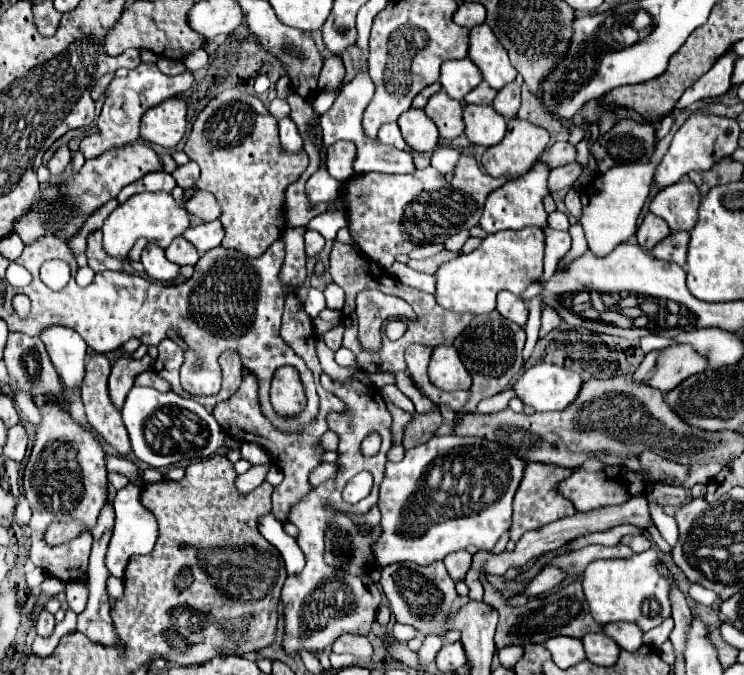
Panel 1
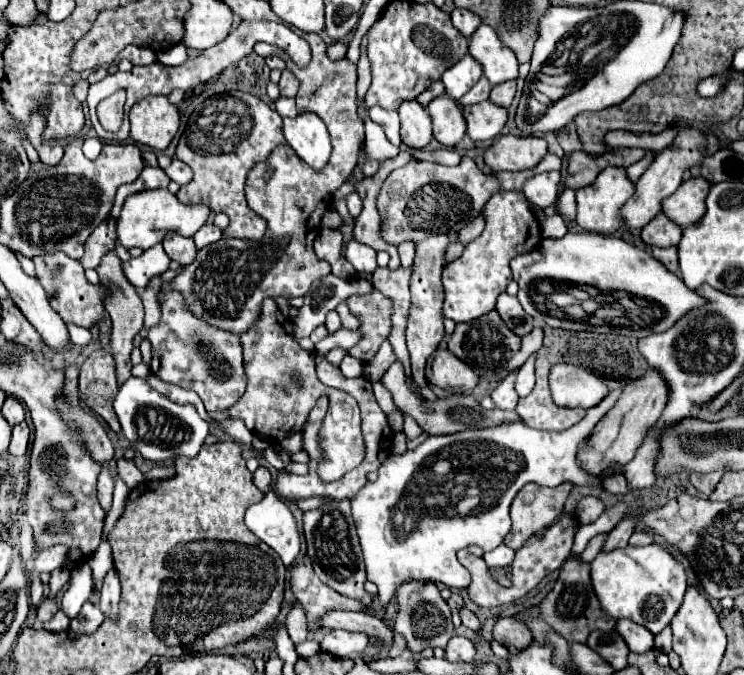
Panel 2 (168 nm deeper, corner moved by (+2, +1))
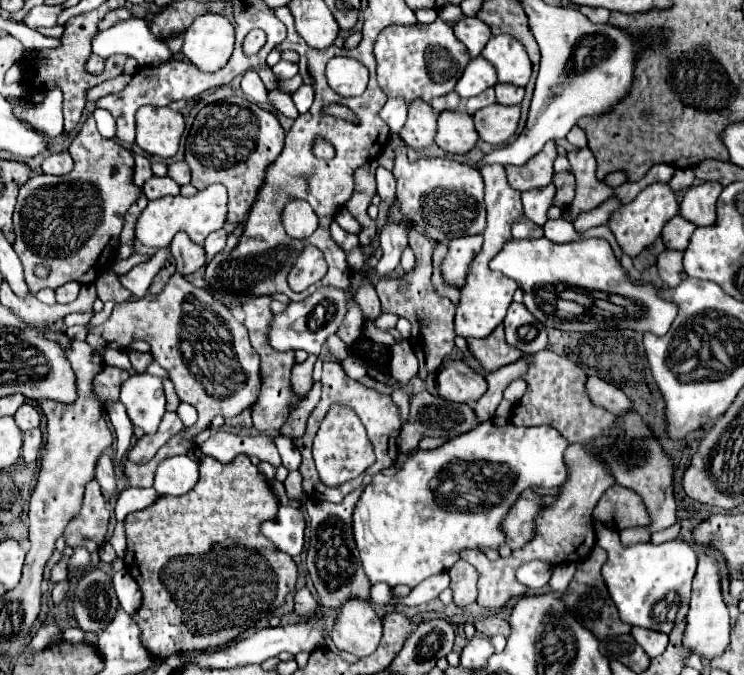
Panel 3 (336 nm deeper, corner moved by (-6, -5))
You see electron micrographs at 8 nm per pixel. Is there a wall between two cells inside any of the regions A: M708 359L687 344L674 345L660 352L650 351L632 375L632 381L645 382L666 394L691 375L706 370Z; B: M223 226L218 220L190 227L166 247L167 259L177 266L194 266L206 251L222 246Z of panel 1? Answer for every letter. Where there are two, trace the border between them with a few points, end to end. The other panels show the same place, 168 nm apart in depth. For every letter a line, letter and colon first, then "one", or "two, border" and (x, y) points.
A: two, border (659, 352), (653, 369), (645, 381)
B: two, border (183, 235), (193, 245), (200, 255)

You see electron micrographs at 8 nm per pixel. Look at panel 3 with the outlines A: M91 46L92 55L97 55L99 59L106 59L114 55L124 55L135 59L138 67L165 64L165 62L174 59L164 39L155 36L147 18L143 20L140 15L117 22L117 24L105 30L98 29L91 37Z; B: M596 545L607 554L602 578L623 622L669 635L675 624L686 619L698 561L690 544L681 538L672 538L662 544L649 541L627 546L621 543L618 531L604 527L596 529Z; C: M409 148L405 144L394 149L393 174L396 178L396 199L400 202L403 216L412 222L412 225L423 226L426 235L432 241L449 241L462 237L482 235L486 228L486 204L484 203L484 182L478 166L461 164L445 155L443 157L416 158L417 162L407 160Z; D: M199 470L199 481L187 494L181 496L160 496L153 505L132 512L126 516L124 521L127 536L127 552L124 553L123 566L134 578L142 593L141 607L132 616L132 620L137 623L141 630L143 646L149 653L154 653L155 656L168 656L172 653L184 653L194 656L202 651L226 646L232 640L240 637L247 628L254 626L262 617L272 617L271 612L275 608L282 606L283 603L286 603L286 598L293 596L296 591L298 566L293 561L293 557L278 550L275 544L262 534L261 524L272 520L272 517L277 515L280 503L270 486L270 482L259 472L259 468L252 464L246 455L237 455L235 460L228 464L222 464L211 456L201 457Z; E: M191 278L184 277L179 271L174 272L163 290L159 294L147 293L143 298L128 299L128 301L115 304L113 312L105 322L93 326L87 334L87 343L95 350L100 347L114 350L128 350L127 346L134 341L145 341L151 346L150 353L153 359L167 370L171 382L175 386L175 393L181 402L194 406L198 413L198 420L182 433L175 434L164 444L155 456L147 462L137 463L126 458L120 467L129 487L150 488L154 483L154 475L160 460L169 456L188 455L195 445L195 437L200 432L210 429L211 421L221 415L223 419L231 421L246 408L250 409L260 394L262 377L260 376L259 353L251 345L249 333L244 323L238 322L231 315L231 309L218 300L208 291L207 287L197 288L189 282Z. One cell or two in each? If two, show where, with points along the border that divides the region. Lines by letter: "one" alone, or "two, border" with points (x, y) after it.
A: one
B: one
C: one
D: one
E: one

